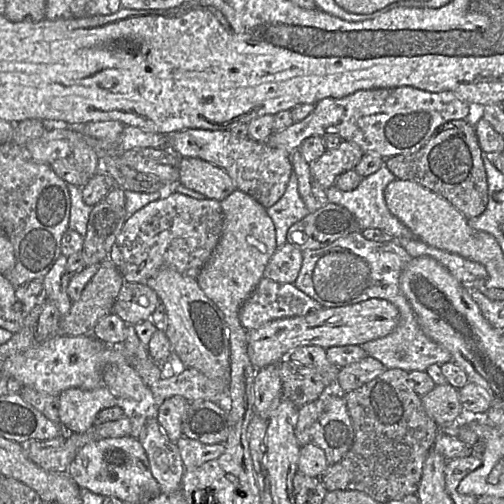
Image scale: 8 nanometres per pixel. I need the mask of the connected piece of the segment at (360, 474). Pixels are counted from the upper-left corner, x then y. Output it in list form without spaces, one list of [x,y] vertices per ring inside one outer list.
[[[386,369],[363,386],[344,395],[352,421],[354,440],[350,450],[337,463],[328,465],[320,475],[327,492],[334,490],[357,490],[385,503],[417,494],[424,462],[432,450],[439,427],[425,412],[421,397],[408,383],[408,373],[402,369]]]

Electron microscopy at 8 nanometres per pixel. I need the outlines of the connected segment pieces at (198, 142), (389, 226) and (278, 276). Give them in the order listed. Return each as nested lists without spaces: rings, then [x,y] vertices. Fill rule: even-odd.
[[[185,129],[166,136],[166,147],[173,153],[179,157],[199,158],[220,167],[231,177],[236,189],[248,194],[266,209],[282,197],[293,172],[287,151],[249,137],[238,138],[229,130]]]
[[[382,165],[373,174],[362,178],[357,188],[352,191],[342,191],[335,185],[331,186],[326,190],[327,199],[328,202],[343,206],[353,213],[361,230],[376,228],[390,234],[394,239],[417,239],[410,229],[389,211],[386,205],[384,196],[385,188],[395,179],[396,177],[393,173],[385,165]]]
[[[285,243],[270,258],[263,277],[278,283],[294,283],[302,266],[302,253],[293,245]]]

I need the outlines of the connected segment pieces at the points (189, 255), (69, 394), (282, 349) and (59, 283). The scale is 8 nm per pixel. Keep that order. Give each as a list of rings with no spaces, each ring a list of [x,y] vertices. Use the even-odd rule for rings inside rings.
[[[170,189],[165,191],[163,198],[145,205],[126,219],[108,259],[115,264],[126,282],[146,284],[149,278],[163,268],[171,268],[196,279],[216,247],[222,227],[223,212],[220,201],[208,198],[195,199]]]
[[[104,384],[92,390],[69,388],[57,397],[60,424],[71,433],[84,433],[91,429],[97,414],[104,408],[119,406],[124,409],[124,416],[140,416],[132,414],[137,401],[113,395]]]
[[[371,298],[347,306],[326,308],[304,316],[276,319],[248,331],[248,355],[256,370],[278,364],[288,353],[300,346],[362,345],[390,334],[398,325],[399,311],[385,299]]]
[[[61,255],[44,277],[46,300],[57,307],[61,317],[70,311],[72,304],[67,295],[67,287],[72,276],[66,270],[67,258],[67,256]]]

